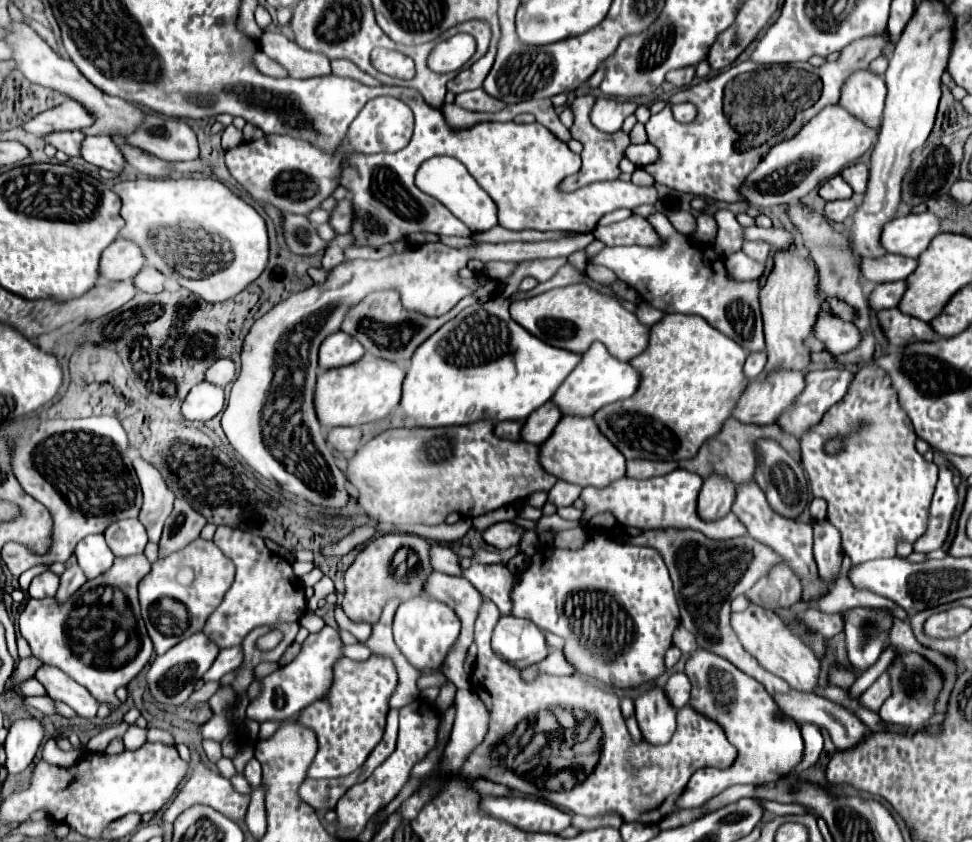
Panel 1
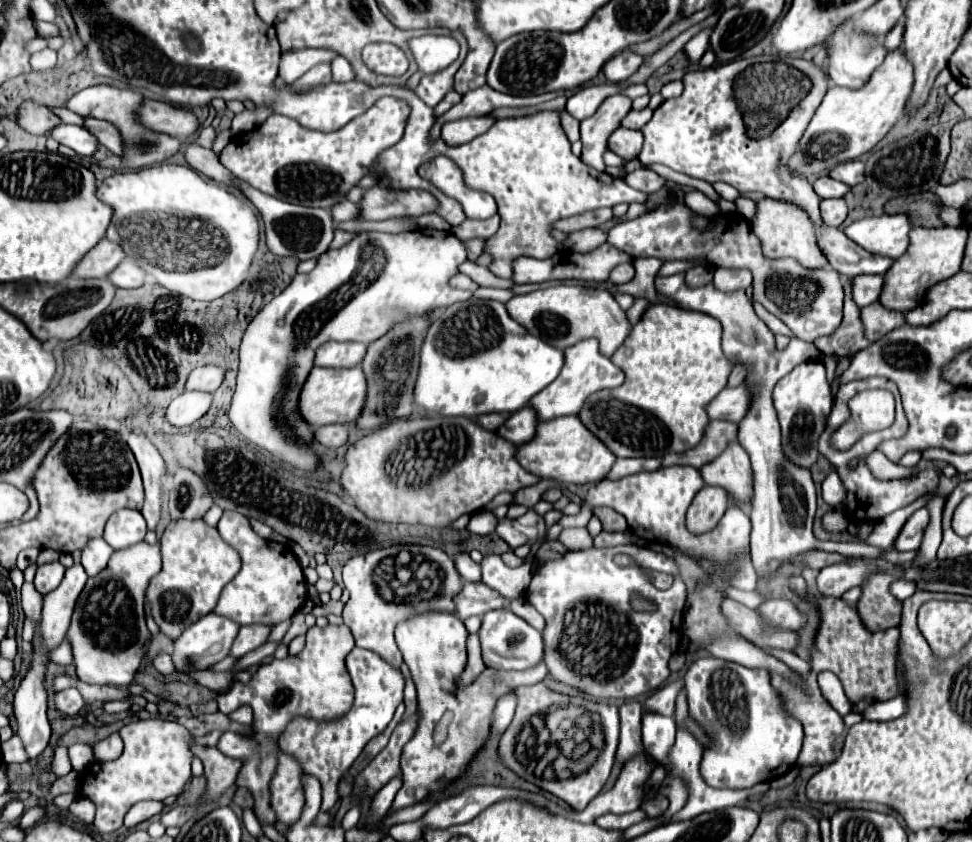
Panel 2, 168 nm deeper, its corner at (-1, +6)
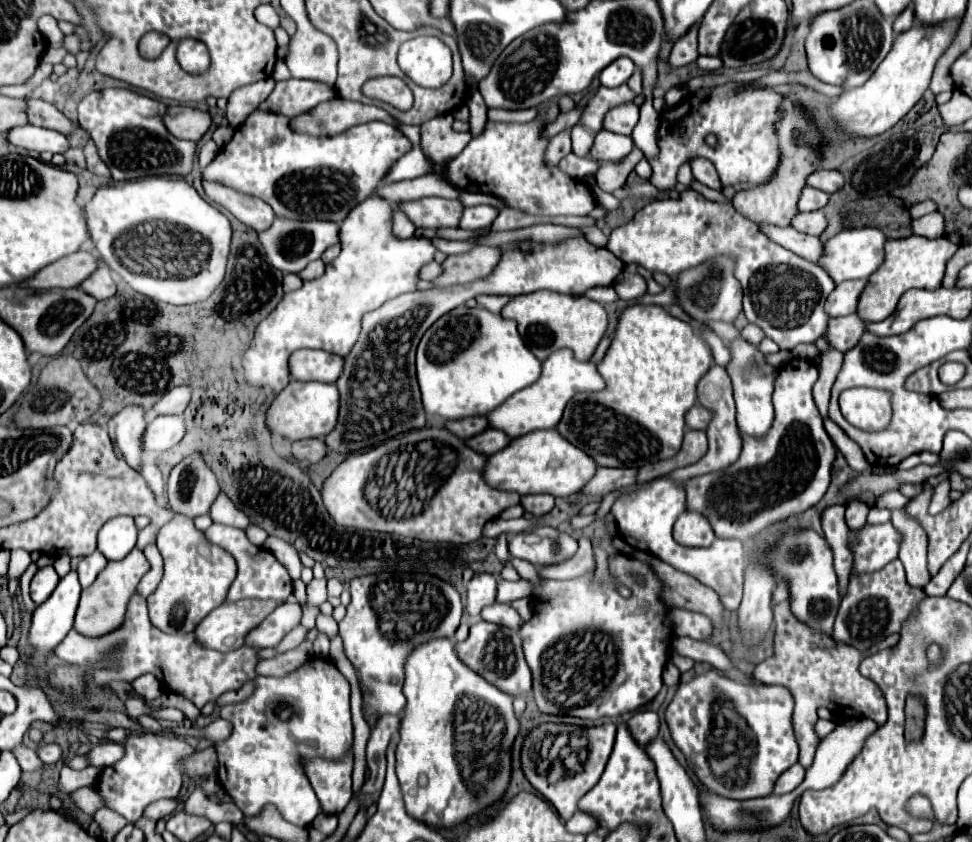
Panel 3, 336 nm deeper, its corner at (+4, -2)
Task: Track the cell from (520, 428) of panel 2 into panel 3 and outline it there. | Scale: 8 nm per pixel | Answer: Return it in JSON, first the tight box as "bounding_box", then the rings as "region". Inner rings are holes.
{"bounding_box":[466,429,512,455],"region":[[[486,429],[484,433],[472,437],[466,441],[468,447],[480,451],[480,453],[486,453],[486,455],[494,455],[498,451],[502,451],[504,447],[508,447],[512,439],[504,433],[504,431],[498,431],[498,429]]]}

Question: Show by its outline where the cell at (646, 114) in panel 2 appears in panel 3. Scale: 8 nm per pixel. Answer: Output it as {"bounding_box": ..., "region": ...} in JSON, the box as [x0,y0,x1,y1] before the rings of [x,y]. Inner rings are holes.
{"bounding_box":[604,101,638,135],"region":[[[630,101],[608,111],[604,119],[604,129],[620,135],[632,135],[632,129],[636,123],[638,123],[638,107]]]}

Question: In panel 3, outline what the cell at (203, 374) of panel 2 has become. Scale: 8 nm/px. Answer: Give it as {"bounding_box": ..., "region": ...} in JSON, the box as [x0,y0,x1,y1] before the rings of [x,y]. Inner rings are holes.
{"bounding_box":[152,385,192,415],"region":[[[180,385],[170,389],[152,409],[156,415],[172,415],[172,413],[184,413],[192,399],[192,387],[190,385]]]}

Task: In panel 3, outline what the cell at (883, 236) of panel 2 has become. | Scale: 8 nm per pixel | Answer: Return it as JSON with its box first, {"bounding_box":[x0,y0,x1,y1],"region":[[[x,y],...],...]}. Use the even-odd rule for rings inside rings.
{"bounding_box":[820,227,886,281],"region":[[[862,227],[862,229],[844,229],[838,235],[834,235],[830,241],[824,243],[824,257],[820,265],[828,271],[828,275],[836,281],[848,281],[848,279],[868,279],[882,263],[884,263],[884,245],[886,235],[876,227]]]}

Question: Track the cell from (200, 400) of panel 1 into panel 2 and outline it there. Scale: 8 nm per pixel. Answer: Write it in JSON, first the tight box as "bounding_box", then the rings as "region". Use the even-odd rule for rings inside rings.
{"bounding_box":[165,391,211,429],"region":[[[185,391],[171,401],[171,405],[165,411],[165,419],[175,427],[185,429],[185,427],[191,427],[195,421],[199,421],[209,407],[211,407],[209,393]]]}

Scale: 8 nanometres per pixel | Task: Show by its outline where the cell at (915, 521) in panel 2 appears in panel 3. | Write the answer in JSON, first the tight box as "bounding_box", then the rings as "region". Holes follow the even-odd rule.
{"bounding_box":[850,523,900,573],"region":[[[892,523],[864,525],[858,533],[858,543],[854,543],[850,551],[854,553],[852,571],[864,573],[880,569],[898,557],[900,533]]]}

